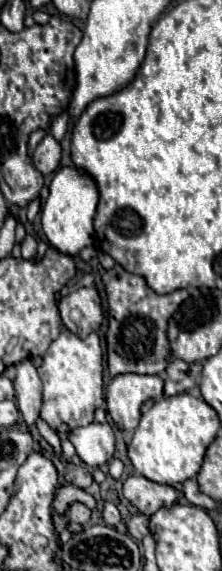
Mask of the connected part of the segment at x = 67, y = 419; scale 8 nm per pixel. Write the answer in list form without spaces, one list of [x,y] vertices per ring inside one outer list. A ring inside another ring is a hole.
[[[64,329],[60,337],[48,347],[44,355],[44,365],[38,369],[38,375],[44,383],[44,403],[40,411],[40,419],[44,419],[54,431],[60,431],[58,425],[64,425],[68,429],[84,427],[94,421],[94,411],[104,405],[104,381],[102,381],[102,347],[100,337],[96,333],[88,335],[86,339],[80,339],[78,335],[72,335],[72,331]]]

